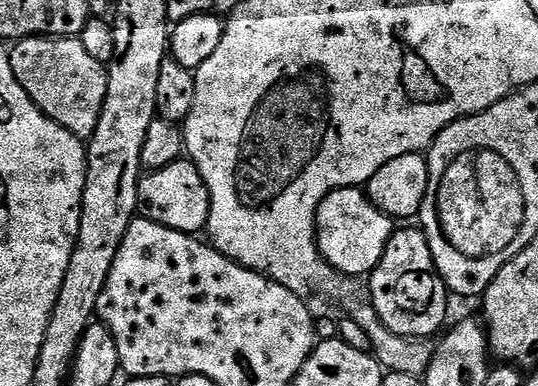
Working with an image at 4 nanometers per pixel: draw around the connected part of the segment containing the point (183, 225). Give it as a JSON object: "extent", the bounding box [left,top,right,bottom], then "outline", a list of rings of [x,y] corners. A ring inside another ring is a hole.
{"extent":[138,158,210,233],"outline":[[[183,158],[172,162],[172,166],[146,172],[138,182],[138,212],[145,219],[177,232],[201,233],[210,217],[210,195],[193,160]]]}

